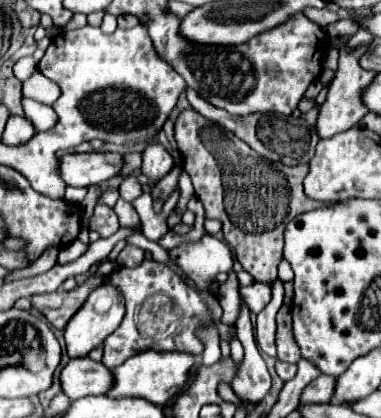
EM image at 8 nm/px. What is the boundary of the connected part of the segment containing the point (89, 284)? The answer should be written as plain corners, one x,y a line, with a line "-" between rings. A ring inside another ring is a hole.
95,273
83,285
75,287
73,291
57,289
55,293
35,295
31,297
31,301
33,301
33,307
41,311
55,329
65,329
65,325
79,311
79,307
85,303
89,293
97,289
101,283
103,283
103,277

